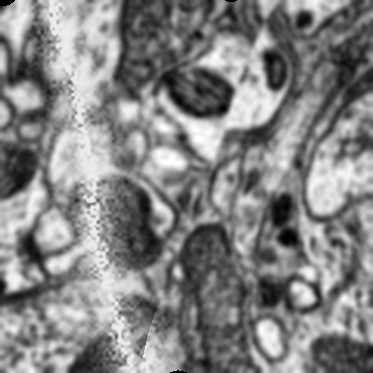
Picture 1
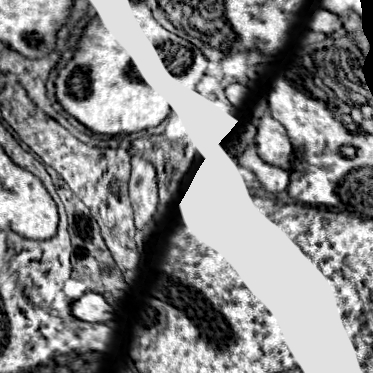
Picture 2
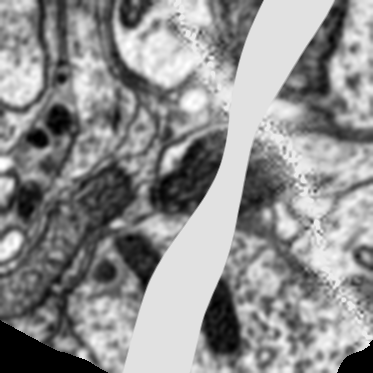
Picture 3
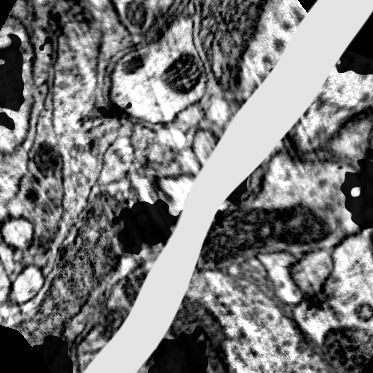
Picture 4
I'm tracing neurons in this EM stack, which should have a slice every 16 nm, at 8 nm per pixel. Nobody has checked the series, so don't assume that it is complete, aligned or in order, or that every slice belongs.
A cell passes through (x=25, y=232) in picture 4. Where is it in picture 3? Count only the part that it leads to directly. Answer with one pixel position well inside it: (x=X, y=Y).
(x=0, y=191)

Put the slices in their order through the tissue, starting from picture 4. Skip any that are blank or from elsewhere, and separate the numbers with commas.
4, 2, 1, 3

